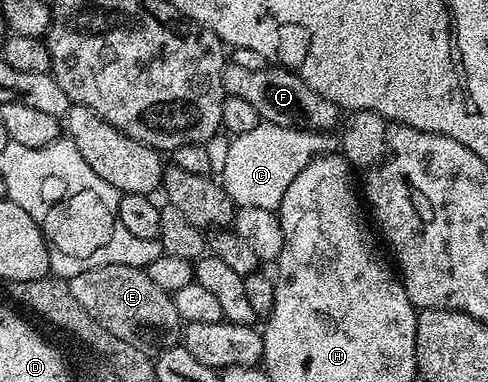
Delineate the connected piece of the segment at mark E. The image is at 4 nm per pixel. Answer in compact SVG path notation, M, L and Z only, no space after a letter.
M108 265L79 271L79 275L68 278L68 283L71 295L75 295L75 303L79 303L99 327L111 331L115 339L123 339L123 343L131 343L131 347L139 347L139 351L150 355L178 344L183 333L183 320L176 310L174 294L163 291L144 269Z

